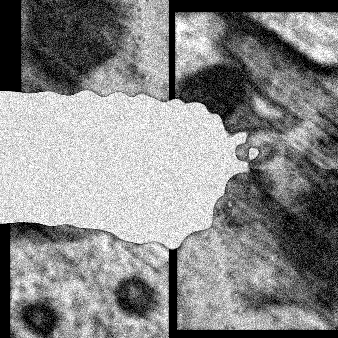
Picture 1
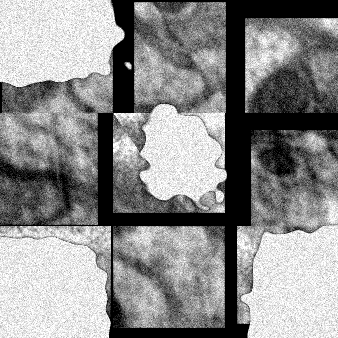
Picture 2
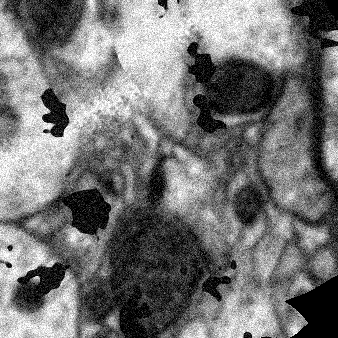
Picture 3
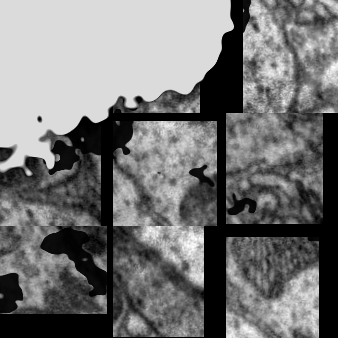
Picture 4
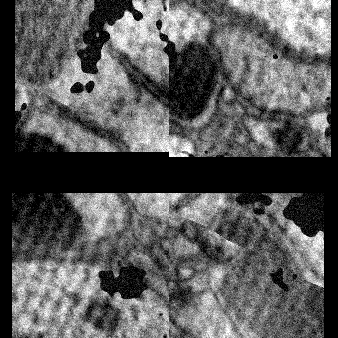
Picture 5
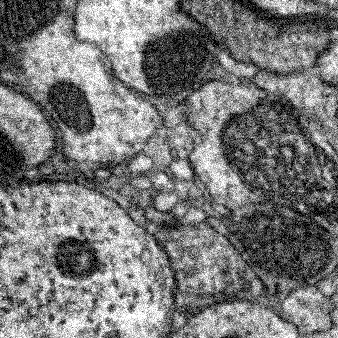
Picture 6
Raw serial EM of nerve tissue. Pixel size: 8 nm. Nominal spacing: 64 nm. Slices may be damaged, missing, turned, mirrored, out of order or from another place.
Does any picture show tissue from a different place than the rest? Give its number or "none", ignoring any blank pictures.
none

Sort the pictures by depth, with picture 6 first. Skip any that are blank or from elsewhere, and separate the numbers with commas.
6, 1, 4, 3, 2, 5

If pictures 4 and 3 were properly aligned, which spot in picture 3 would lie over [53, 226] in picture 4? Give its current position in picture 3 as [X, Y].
[233, 166]

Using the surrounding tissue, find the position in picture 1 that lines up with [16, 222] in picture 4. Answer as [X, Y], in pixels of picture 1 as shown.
[78, 248]

